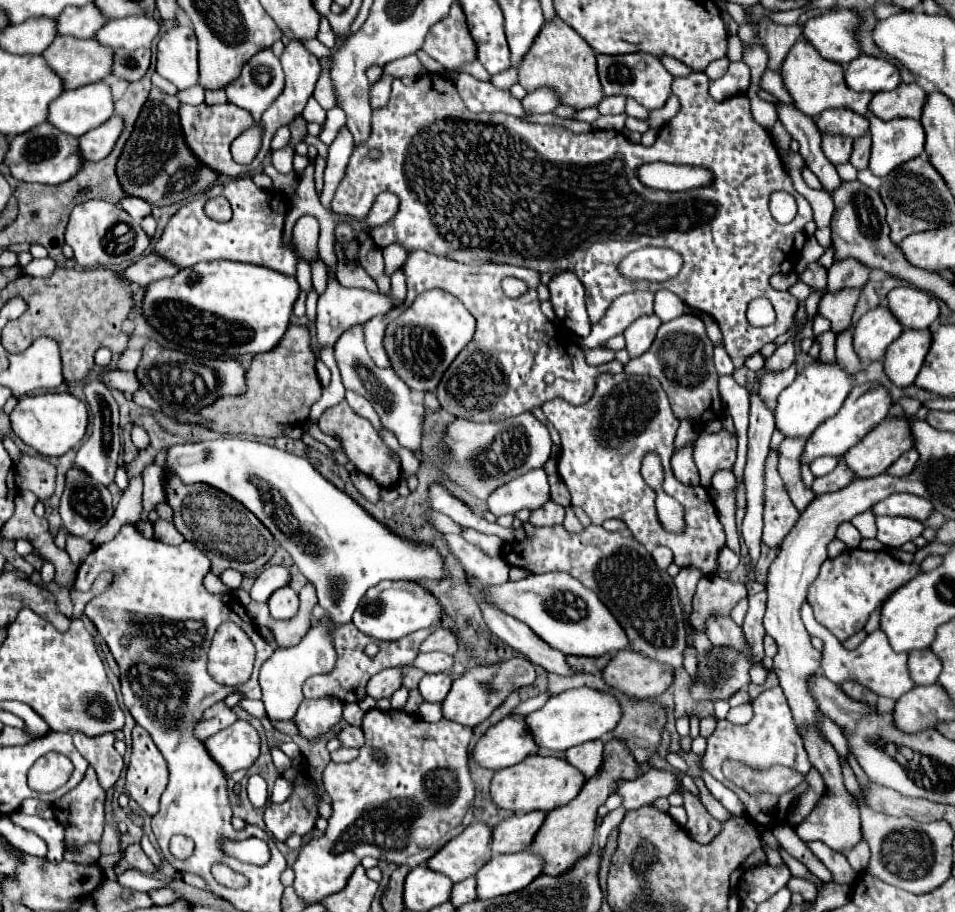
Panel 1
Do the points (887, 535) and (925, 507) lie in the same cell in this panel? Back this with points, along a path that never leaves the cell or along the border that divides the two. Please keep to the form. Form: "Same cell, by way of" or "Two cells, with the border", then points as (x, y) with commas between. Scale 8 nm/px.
Two cells, with the border (876, 516), (885, 515), (892, 517), (907, 517), (912, 518), (913, 520), (919, 520), (919, 522), (924, 522), (926, 524)

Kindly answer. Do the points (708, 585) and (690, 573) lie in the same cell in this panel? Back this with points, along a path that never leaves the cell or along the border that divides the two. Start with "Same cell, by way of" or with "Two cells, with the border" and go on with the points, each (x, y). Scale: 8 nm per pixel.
Two cells, with the border (690, 621), (690, 617), (692, 614), (693, 596), (695, 595), (696, 587), (699, 583), (699, 580), (704, 575)

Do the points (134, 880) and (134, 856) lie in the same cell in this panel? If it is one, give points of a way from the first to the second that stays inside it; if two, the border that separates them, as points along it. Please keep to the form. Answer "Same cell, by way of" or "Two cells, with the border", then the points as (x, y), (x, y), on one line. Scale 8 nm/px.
Two cells, with the border (117, 875), (121, 875), (124, 872), (127, 872), (127, 870), (138, 870), (139, 872), (145, 873)

